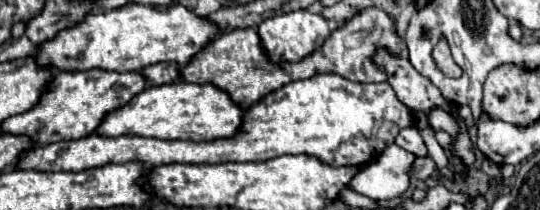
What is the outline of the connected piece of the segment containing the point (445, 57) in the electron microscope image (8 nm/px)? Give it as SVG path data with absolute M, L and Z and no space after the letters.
M439 38L437 46L433 48L433 58L437 62L437 66L451 78L457 78L461 76L461 68L453 62L453 56L451 56L451 50L449 50L449 44L445 42L445 38Z

